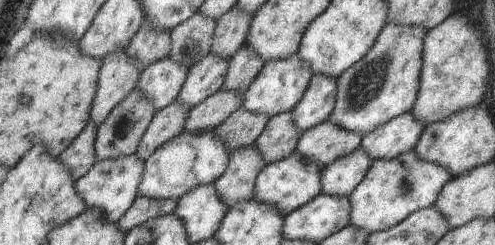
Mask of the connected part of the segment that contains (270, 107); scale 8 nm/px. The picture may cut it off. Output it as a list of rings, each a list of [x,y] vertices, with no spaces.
[[[297,52],[287,59],[266,61],[245,90],[242,107],[253,113],[265,114],[268,118],[280,113],[292,112],[301,102],[313,76],[314,72],[310,65],[303,61]]]

